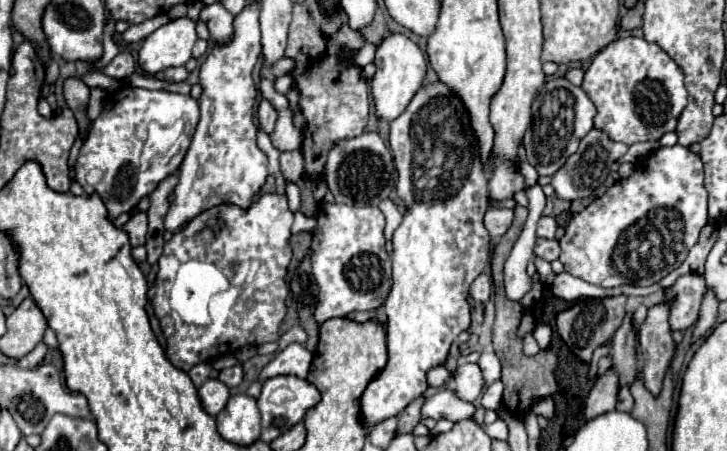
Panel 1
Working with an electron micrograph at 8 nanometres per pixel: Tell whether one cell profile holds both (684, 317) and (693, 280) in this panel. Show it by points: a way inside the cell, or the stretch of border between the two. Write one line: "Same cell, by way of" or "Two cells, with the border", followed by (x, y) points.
Same cell, by way of (685, 319), (693, 311)

